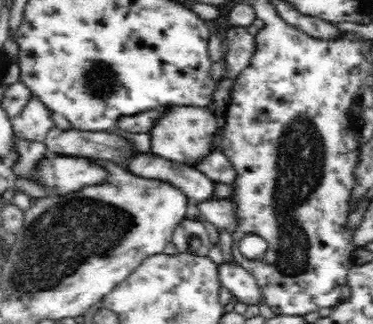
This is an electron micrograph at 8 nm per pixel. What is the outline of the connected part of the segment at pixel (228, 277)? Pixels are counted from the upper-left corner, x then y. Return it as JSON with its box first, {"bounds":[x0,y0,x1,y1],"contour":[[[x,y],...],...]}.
{"bounds":[218,262,265,307],"contour":[[[221,262],[218,265],[218,272],[220,284],[237,297],[237,300],[247,305],[258,305],[258,307],[265,304],[255,276],[237,262]]]}

